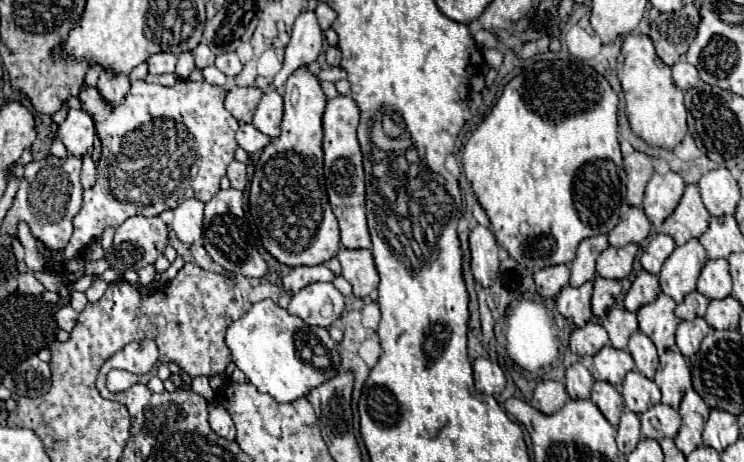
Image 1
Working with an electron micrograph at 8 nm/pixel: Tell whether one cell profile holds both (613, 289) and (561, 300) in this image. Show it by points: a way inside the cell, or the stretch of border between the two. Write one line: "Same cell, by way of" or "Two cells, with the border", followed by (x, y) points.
Two cells, with the border (593, 282), (591, 308), (594, 319)

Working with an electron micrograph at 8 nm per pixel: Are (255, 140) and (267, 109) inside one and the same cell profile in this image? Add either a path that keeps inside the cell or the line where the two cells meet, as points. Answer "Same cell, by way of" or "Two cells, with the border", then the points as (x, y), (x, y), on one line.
Two cells, with the border (252, 122), (262, 133), (265, 133), (266, 135), (268, 135), (268, 137), (271, 138)

